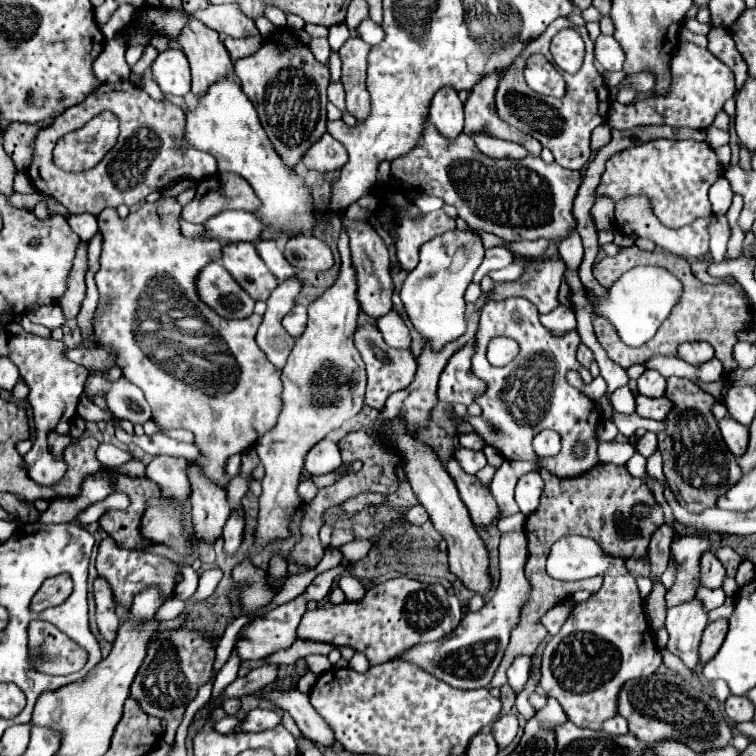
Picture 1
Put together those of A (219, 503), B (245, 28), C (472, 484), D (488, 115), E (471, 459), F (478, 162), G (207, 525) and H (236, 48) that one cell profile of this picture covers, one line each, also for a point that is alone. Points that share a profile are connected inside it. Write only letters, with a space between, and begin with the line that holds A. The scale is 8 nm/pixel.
A G
B
C
D
E
F
H

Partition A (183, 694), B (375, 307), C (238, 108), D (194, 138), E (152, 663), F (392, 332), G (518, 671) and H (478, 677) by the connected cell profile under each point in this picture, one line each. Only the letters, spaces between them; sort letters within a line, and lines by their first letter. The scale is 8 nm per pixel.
A E
B
C D
F
G
H

